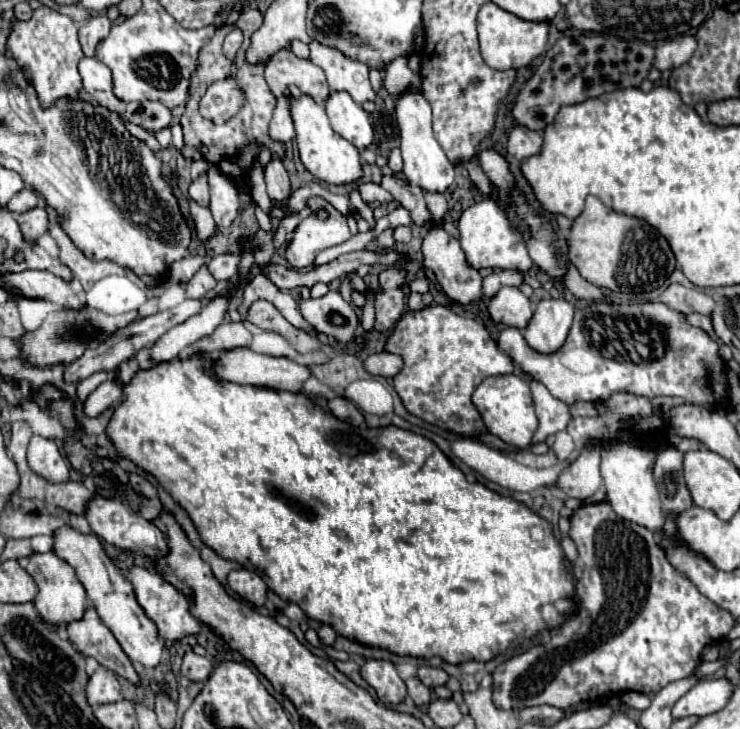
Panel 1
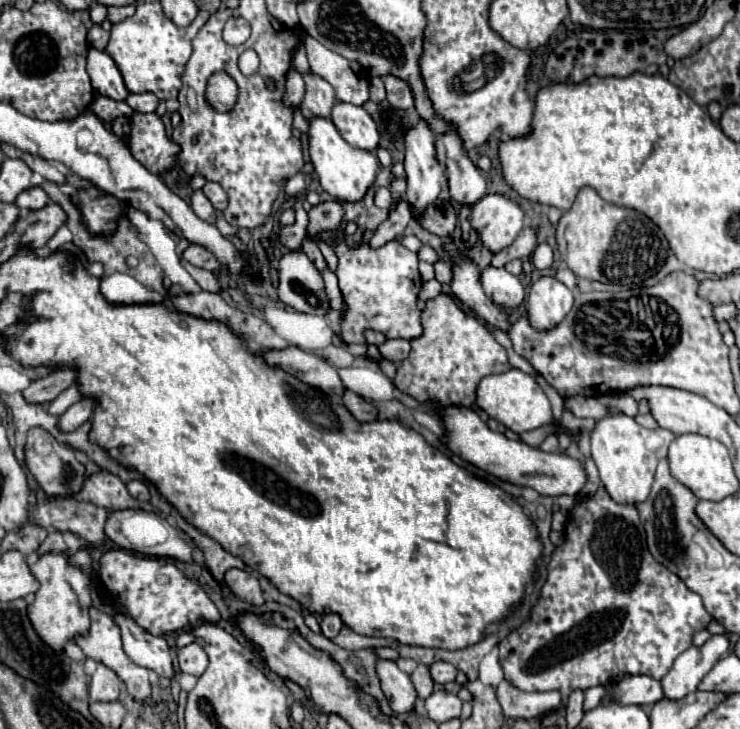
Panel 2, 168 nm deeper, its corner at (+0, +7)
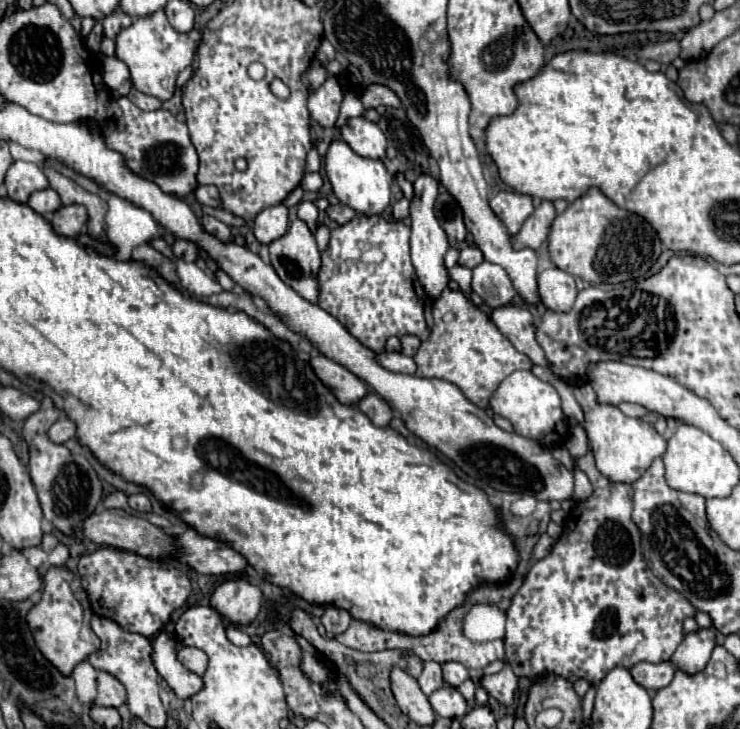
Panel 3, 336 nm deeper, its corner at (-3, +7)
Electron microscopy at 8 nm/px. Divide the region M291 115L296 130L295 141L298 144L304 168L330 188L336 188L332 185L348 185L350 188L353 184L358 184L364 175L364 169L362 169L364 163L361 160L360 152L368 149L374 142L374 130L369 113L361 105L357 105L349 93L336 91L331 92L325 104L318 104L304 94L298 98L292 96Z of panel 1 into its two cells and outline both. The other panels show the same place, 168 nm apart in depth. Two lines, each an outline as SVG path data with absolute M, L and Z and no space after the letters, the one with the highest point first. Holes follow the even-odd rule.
M345 91L331 92L325 102L332 129L349 141L359 152L374 142L374 130L369 113L357 105Z
M304 94L298 98L292 96L291 115L296 130L295 141L298 144L304 168L330 188L336 188L332 185L348 185L350 188L353 184L358 184L364 175L364 169L362 169L364 163L360 152L332 129L325 104L318 104Z

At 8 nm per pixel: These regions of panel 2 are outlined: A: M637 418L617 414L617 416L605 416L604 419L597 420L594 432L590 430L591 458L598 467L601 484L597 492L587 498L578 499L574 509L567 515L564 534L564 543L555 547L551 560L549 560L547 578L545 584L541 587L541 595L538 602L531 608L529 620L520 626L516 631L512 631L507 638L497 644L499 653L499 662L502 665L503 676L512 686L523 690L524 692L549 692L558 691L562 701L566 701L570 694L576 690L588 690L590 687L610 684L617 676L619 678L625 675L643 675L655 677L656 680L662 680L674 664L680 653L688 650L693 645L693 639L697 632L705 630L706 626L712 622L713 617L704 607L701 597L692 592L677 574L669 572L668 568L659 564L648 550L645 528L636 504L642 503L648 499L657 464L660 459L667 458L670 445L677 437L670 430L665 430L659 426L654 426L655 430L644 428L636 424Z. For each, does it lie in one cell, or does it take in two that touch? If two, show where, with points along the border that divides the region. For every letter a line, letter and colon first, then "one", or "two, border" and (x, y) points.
A: two, border (602, 484), (605, 491), (616, 502), (630, 504), (635, 507)

